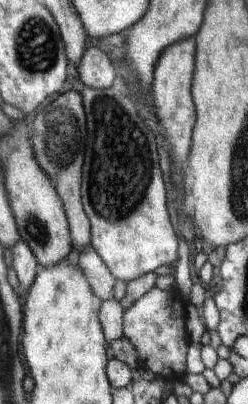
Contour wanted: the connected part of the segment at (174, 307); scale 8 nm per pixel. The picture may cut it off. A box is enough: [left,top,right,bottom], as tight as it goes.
[123,287,189,383]

